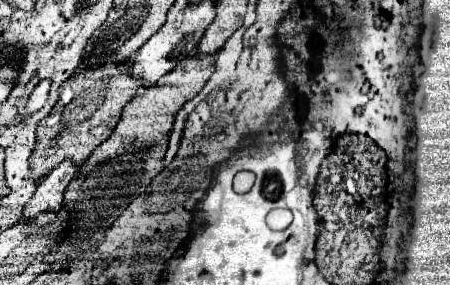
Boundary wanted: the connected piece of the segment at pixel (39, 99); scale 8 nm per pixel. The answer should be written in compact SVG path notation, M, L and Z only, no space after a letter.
M40 80L40 84L34 88L32 96L28 98L28 112L30 112L30 114L38 112L38 110L46 104L48 92L50 92L50 80Z

